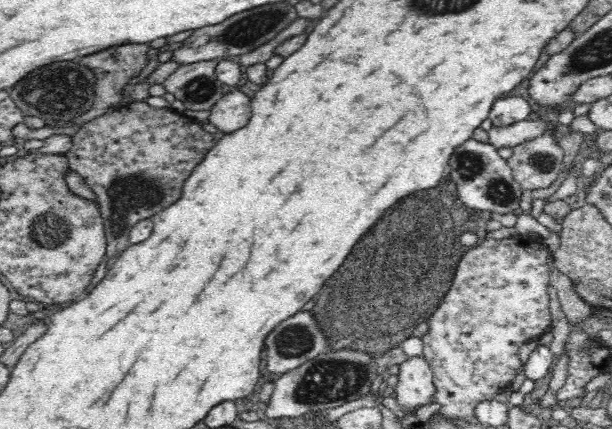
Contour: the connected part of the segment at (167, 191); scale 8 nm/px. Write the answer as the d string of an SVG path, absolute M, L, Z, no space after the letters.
M146 100L127 103L125 106L116 110L108 111L104 115L92 119L92 121L87 121L80 127L80 129L78 129L78 131L76 131L76 133L74 133L71 148L65 153L65 156L71 171L82 176L86 180L86 184L90 186L90 189L94 190L96 198L98 198L98 211L102 216L103 224L106 226L106 233L104 235L107 239L107 249L105 255L108 259L114 257L114 255L120 255L120 253L126 249L126 245L124 245L124 237L126 237L126 239L128 238L132 227L134 227L138 221L151 218L153 215L156 215L156 213L160 213L162 209L170 207L174 201L178 201L178 197L182 197L182 185L184 185L184 181L186 181L187 177L190 177L192 169L203 160L203 157L210 151L210 149L212 149L212 147L214 147L214 144L214 137L211 133L206 132L202 128L202 123L185 116L183 113L172 110L171 107L152 107Z

